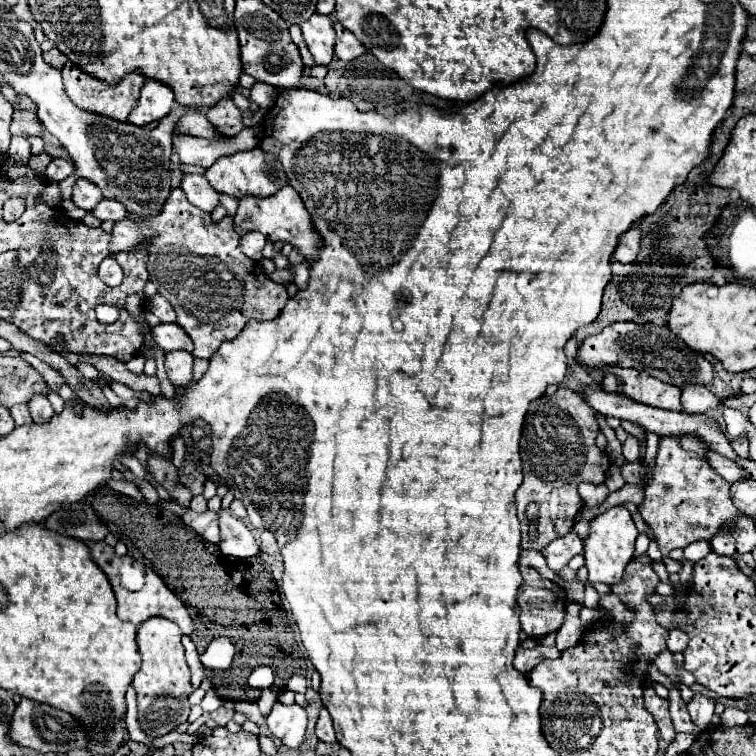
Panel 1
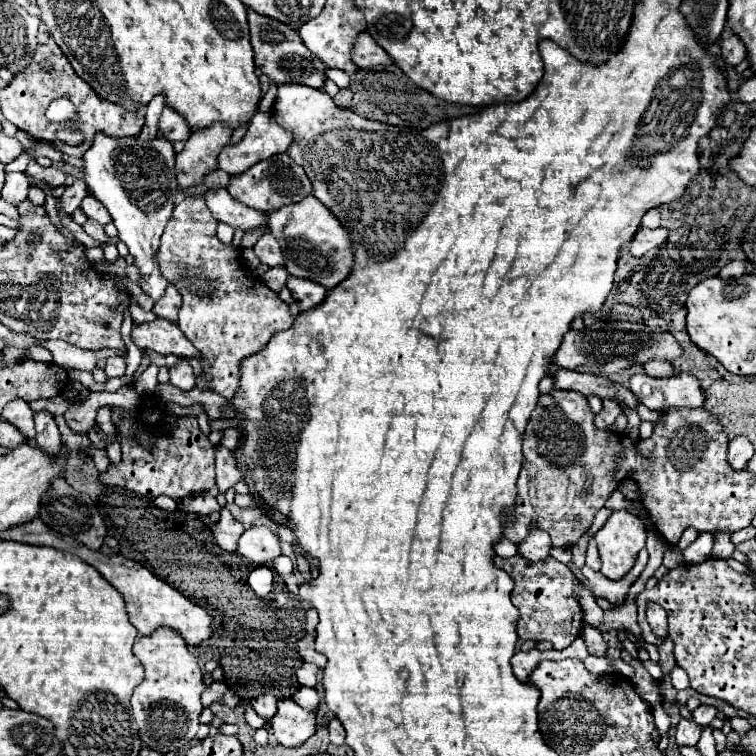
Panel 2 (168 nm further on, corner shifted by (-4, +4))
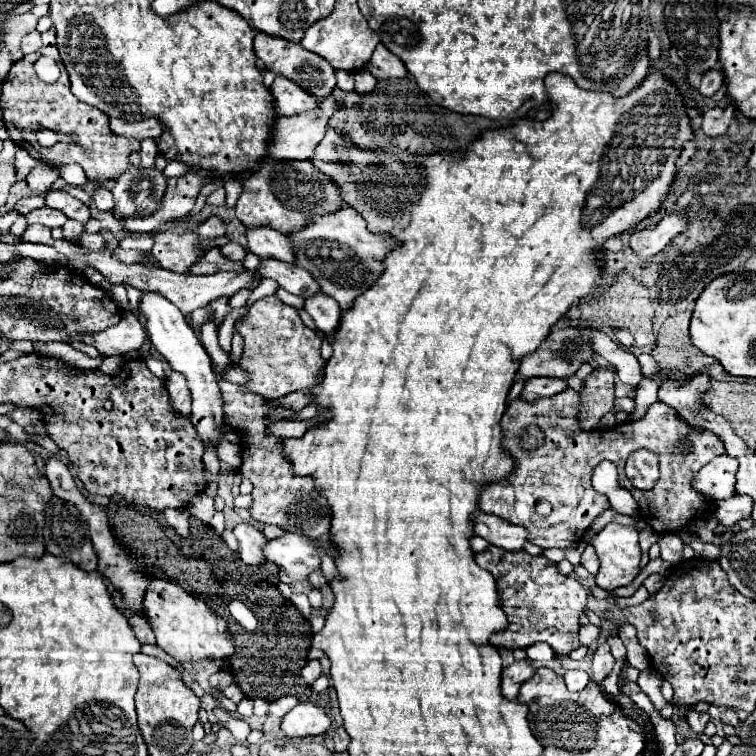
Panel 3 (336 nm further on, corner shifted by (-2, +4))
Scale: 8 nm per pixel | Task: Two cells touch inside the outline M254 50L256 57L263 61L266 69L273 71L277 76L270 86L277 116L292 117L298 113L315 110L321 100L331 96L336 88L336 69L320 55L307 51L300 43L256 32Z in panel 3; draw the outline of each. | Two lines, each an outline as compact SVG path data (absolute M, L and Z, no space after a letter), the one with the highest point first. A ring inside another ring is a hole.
M256 32L254 40L256 57L261 59L266 69L273 71L276 76L291 79L295 84L302 87L317 100L323 100L333 93L336 88L336 69L329 62L322 59L320 55L307 51L300 43L293 43L287 39L271 37L271 35Z
M282 76L275 77L275 81L270 86L270 94L273 94L277 116L283 117L315 110L321 102L291 79Z

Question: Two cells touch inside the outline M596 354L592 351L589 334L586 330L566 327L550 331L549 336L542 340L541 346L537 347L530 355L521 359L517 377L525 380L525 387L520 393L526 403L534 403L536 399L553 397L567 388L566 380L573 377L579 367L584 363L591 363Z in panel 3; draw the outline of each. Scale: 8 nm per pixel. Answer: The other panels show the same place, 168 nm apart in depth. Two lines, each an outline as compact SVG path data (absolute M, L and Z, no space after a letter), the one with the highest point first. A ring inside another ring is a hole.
M566 327L550 331L549 336L542 340L541 346L537 347L530 355L521 359L517 377L523 380L533 377L549 377L567 380L573 377L579 367L584 363L591 363L596 354L592 351L589 334L586 330Z
M533 377L525 380L525 387L520 393L521 398L526 403L534 403L536 399L544 397L553 397L567 388L567 382L564 379L549 377Z

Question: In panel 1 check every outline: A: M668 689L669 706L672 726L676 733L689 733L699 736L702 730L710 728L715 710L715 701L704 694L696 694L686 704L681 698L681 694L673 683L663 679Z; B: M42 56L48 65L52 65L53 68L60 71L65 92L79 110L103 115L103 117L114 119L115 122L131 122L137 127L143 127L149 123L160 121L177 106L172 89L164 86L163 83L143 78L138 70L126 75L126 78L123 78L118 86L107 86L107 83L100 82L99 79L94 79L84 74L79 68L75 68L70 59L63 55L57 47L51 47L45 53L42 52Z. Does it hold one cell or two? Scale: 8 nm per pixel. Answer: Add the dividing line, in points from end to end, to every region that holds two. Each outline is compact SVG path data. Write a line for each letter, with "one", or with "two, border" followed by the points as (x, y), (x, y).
A: two, border (687, 704), (686, 708), (689, 718), (702, 729)
B: two, border (145, 78), (135, 106), (127, 118), (128, 121)

